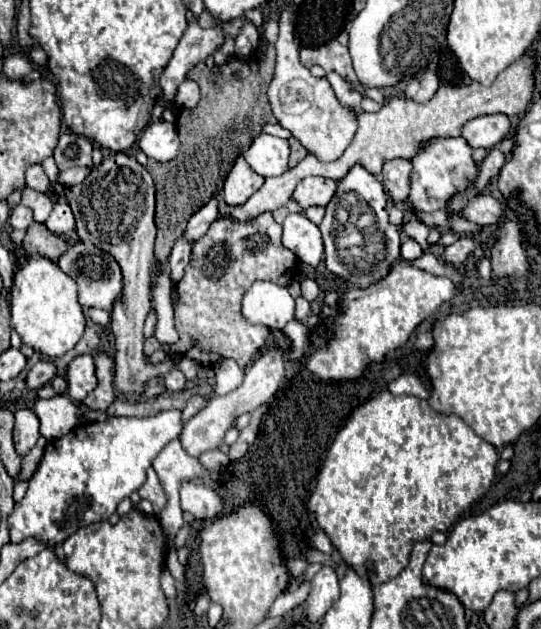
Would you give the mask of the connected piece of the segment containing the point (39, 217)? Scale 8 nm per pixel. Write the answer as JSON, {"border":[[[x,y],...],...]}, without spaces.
{"border":[[[25,187],[21,191],[21,203],[33,211],[33,219],[37,223],[45,223],[47,217],[49,217],[49,213],[51,213],[51,209],[53,209],[53,205],[55,205],[51,197],[47,197],[45,193],[33,191],[29,187]]]}

